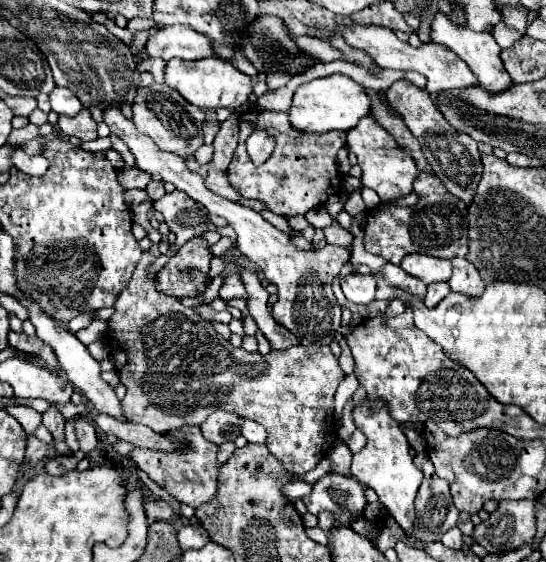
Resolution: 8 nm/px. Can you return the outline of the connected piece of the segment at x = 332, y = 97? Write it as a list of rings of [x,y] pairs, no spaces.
[[[332,74],[326,78],[316,78],[312,82],[302,84],[294,98],[292,98],[292,110],[290,110],[290,122],[296,130],[302,132],[316,132],[324,134],[330,130],[352,130],[360,122],[360,118],[368,116],[372,108],[372,100],[366,92],[366,88],[352,78],[344,74]]]

